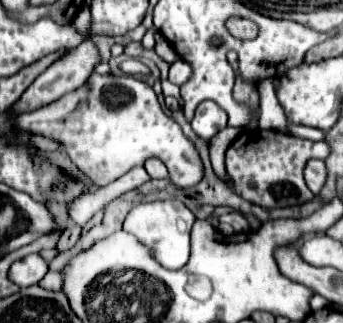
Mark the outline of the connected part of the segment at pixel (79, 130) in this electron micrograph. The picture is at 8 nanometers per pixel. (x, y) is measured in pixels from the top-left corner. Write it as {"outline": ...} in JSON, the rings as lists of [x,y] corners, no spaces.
{"outline":[[[92,73],[88,79],[88,89],[80,87],[46,107],[18,115],[16,129],[22,129],[22,133],[44,135],[44,137],[50,137],[50,139],[62,143],[64,149],[70,151],[70,159],[100,187],[122,177],[132,167],[144,165],[144,161],[150,157],[158,157],[168,167],[170,179],[178,187],[190,187],[202,179],[202,161],[200,161],[194,145],[184,137],[180,125],[162,111],[152,87],[132,75],[116,77],[116,75]]]}

